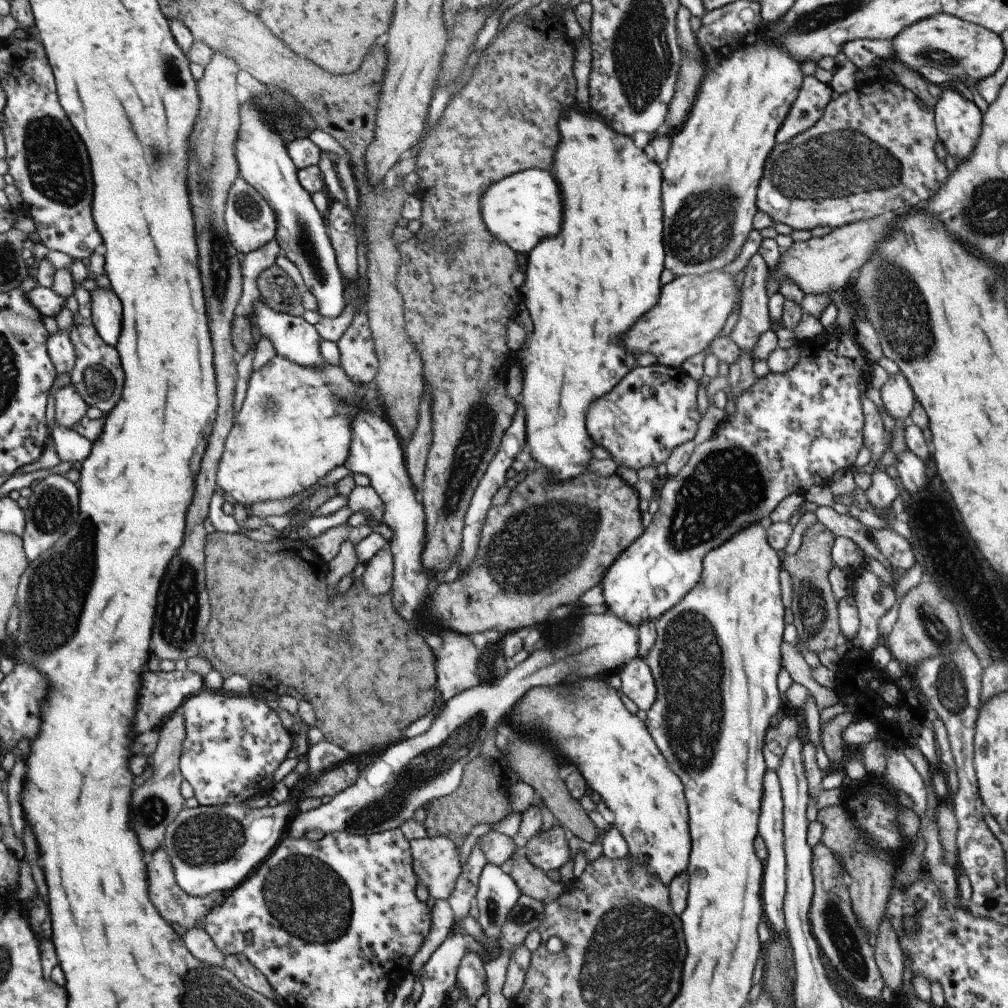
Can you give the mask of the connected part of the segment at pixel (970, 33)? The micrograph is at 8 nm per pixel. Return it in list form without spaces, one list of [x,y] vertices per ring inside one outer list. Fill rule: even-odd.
[[[947,14],[931,16],[903,28],[891,39],[891,50],[895,59],[915,73],[926,68],[950,77],[965,74],[978,80],[992,76],[1001,66],[1005,54],[1003,42],[997,34]]]

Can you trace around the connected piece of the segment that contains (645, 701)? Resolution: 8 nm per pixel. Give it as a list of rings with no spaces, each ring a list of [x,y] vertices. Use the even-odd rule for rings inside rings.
[[[633,658],[618,671],[620,690],[635,704],[638,710],[646,712],[655,701],[655,682],[643,658]]]

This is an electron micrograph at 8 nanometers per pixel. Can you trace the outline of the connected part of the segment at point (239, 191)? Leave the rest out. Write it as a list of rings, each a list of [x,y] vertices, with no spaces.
[[[238,176],[231,186],[223,218],[230,246],[243,255],[255,250],[255,248],[261,248],[269,240],[274,239],[276,221],[271,208],[267,206],[263,196],[251,184],[247,184],[241,176]]]

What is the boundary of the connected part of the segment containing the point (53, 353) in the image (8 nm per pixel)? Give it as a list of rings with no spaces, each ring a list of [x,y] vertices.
[[[57,328],[56,332],[49,334],[47,340],[47,352],[54,361],[55,370],[61,373],[69,373],[70,375],[75,372],[79,354],[75,350],[75,344],[71,340],[71,330],[61,330]]]

